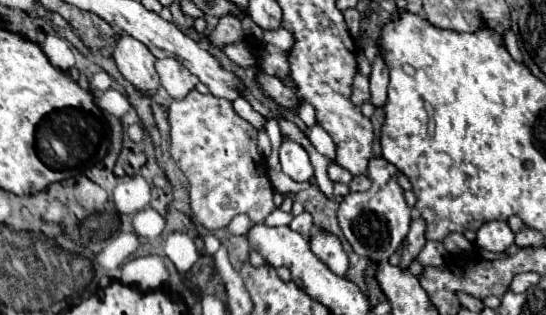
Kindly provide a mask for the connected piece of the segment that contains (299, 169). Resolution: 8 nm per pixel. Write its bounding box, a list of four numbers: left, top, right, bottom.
[280,140,314,182]

